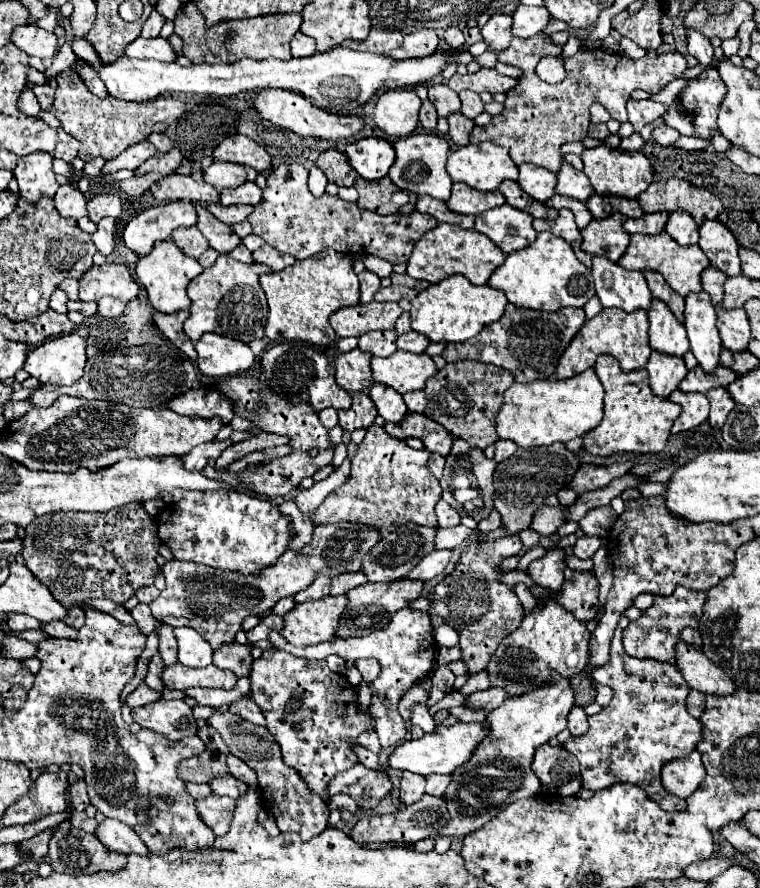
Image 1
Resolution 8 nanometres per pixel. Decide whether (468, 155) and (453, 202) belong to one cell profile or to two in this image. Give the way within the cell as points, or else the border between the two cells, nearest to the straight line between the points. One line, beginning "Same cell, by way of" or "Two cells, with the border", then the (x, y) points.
Two cells, with the border (454, 183), (464, 182), (465, 184), (471, 186), (471, 188), (476, 188), (481, 192), (493, 192), (493, 190), (498, 189)

